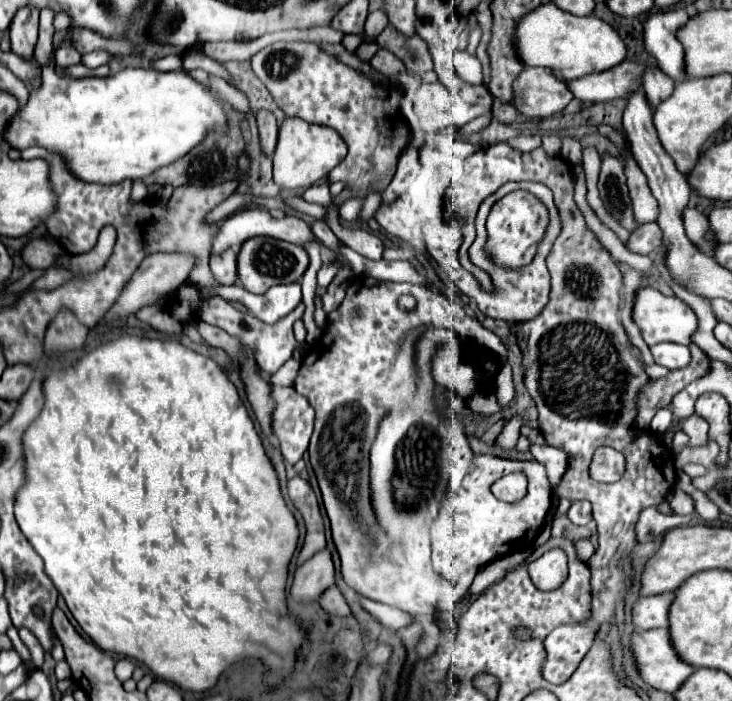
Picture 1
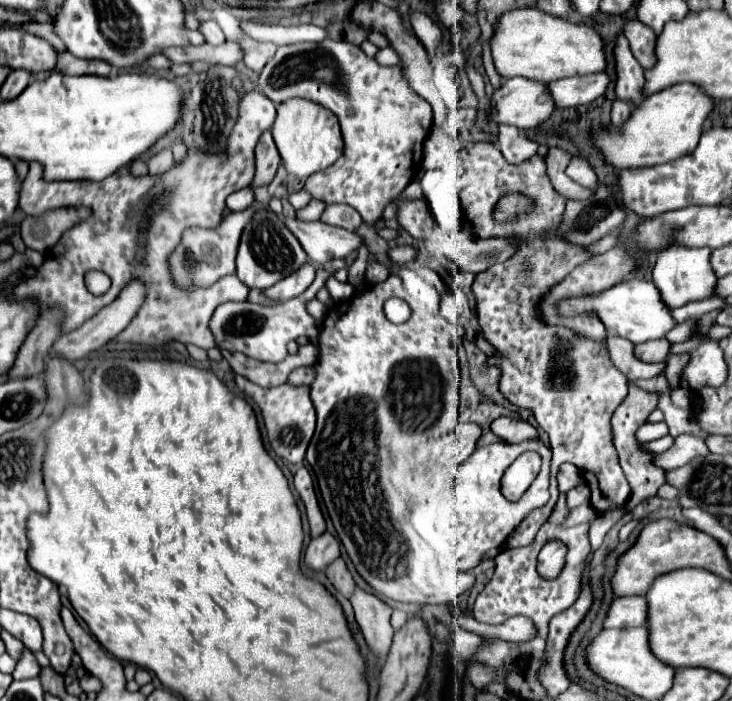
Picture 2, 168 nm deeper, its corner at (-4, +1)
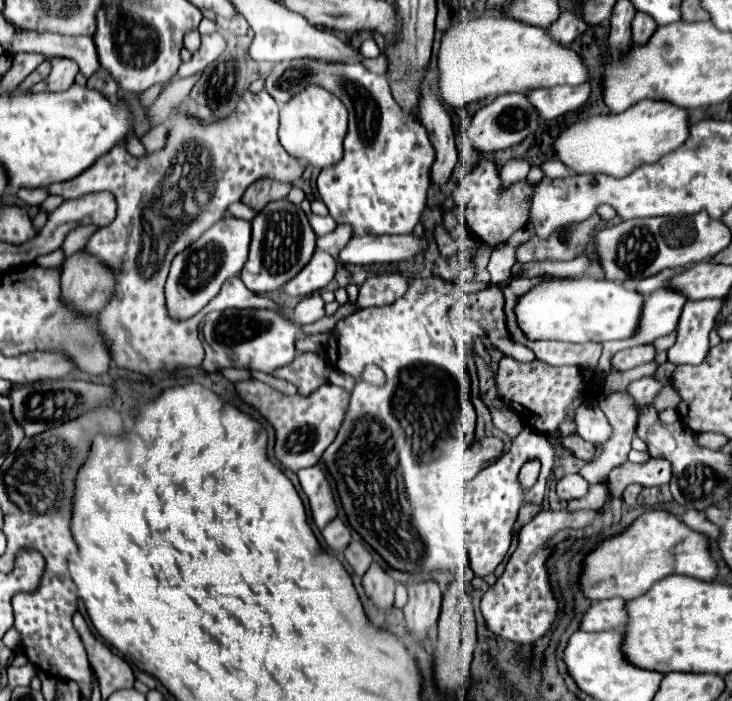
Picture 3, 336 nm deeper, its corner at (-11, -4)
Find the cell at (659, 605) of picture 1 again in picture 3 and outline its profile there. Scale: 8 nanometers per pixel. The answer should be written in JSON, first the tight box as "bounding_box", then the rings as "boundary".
{"bounding_box":[579,598,625,634],"boundary":[[[611,598],[611,600],[599,600],[591,602],[587,612],[581,618],[579,630],[587,632],[601,632],[601,630],[617,630],[625,634],[625,602],[621,598]]]}

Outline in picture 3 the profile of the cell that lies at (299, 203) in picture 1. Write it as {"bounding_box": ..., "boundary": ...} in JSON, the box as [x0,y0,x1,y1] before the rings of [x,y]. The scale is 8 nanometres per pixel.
{"bounding_box":[165,216,251,320],"boundary":[[[225,216],[215,226],[211,226],[197,242],[193,242],[189,248],[185,248],[181,254],[175,256],[165,284],[167,310],[173,320],[187,320],[195,316],[221,290],[227,278],[239,276],[247,260],[249,238],[251,238],[251,222]]]}

